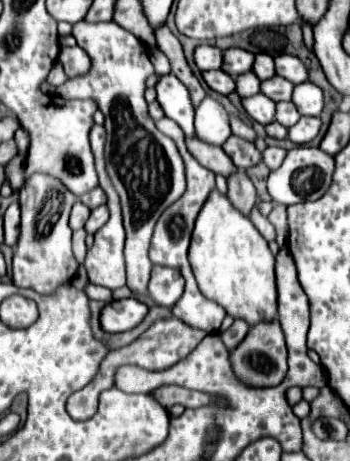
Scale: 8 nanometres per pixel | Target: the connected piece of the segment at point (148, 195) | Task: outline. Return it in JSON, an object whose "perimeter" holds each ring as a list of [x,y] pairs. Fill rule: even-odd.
{"perimeter":[[[82,19],[74,23],[72,35],[92,59],[92,67],[86,75],[68,79],[64,85],[56,89],[56,93],[64,99],[92,99],[106,117],[104,121],[106,173],[120,197],[120,207],[122,207],[122,219],[126,229],[124,257],[128,271],[128,289],[134,295],[150,297],[148,295],[148,281],[152,271],[152,263],[148,259],[150,235],[162,211],[170,203],[180,199],[180,195],[186,189],[184,161],[176,145],[170,141],[170,137],[160,133],[148,115],[148,105],[144,101],[146,79],[156,71],[148,57],[146,45],[114,21],[90,23]]]}

